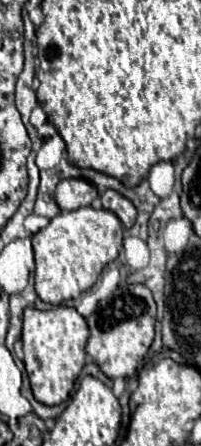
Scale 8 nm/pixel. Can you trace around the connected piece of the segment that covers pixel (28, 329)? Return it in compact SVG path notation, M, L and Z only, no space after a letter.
M55 306L51 310L27 308L23 318L23 352L25 352L25 370L29 374L31 390L37 402L55 406L69 398L77 376L81 374L87 354L85 344L89 338L89 328L85 318L69 306Z

